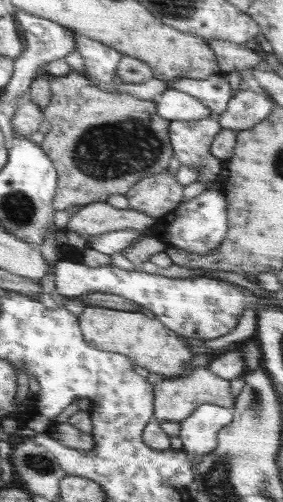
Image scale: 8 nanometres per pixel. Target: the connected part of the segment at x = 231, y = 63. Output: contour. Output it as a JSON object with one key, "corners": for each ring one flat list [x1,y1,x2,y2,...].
{"corners":[[210,39,208,44,215,51,220,68,225,74,267,63,266,56,257,54,257,49,247,48,245,44,220,39]]}

